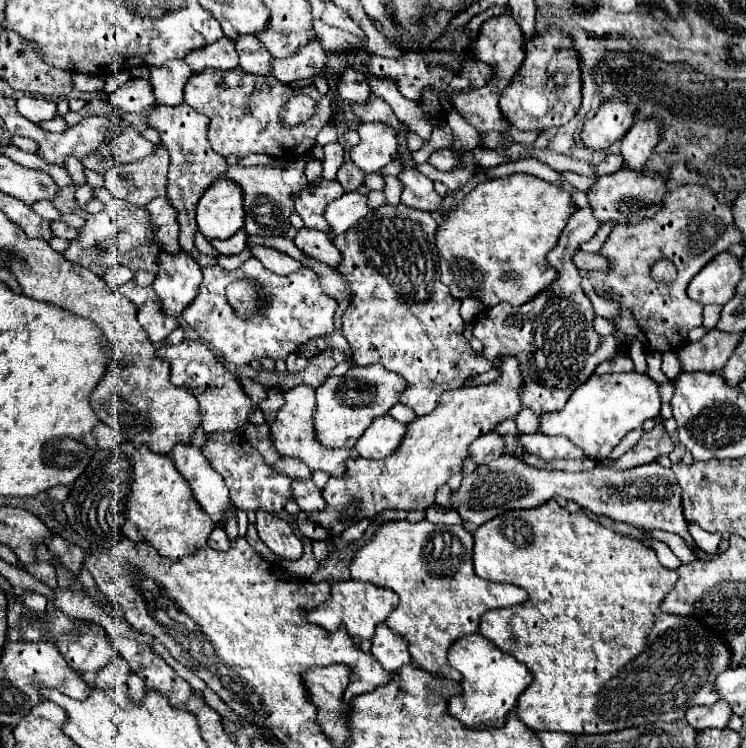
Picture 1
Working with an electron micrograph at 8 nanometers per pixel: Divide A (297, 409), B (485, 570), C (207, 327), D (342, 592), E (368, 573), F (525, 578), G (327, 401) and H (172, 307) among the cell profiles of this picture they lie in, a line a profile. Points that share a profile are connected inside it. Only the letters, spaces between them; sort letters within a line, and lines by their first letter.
A
B F
C
D
E
G
H

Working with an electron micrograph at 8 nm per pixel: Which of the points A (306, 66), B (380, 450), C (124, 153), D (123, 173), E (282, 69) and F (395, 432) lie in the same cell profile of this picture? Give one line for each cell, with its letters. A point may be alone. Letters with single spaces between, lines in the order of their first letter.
A E
B F
C
D

